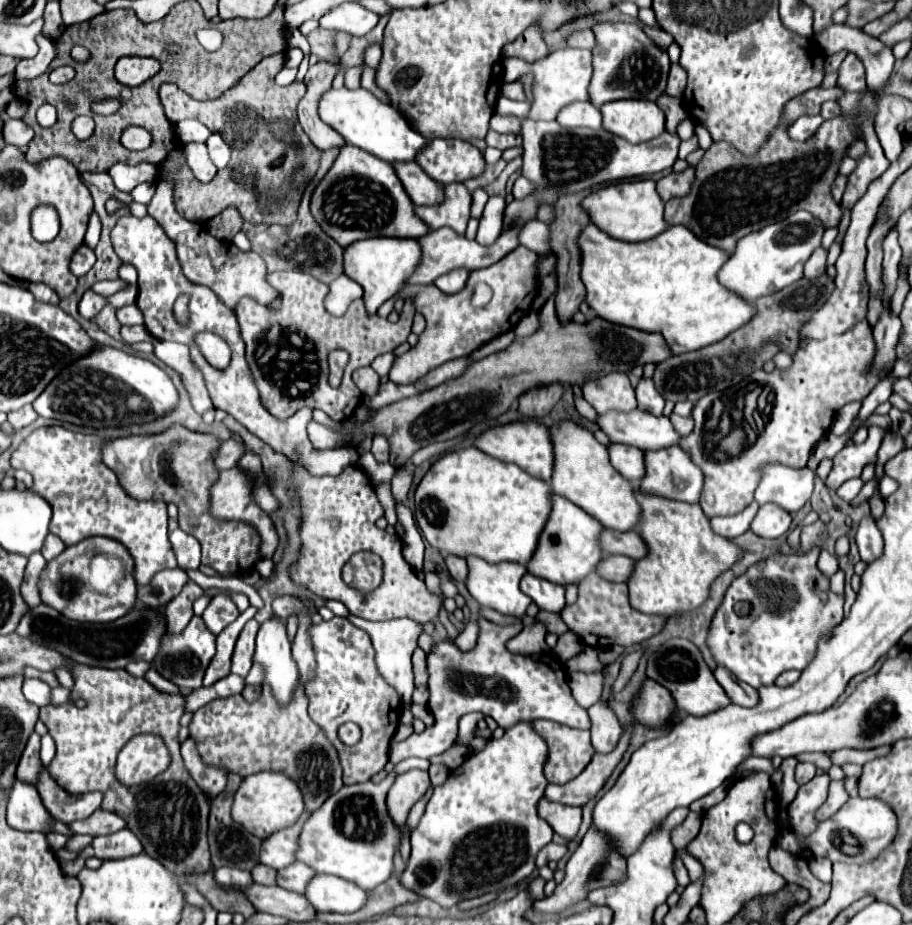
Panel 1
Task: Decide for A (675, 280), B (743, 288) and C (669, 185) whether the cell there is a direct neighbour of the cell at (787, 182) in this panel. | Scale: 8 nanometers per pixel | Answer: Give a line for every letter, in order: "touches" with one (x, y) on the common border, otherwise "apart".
A: touches (700, 238)
B: touches (781, 220)
C: touches (689, 189)

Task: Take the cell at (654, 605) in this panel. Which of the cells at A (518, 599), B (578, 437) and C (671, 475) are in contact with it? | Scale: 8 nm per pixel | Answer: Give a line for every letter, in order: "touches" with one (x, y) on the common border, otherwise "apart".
A: apart
B: touches (640, 509)
C: touches (668, 498)

